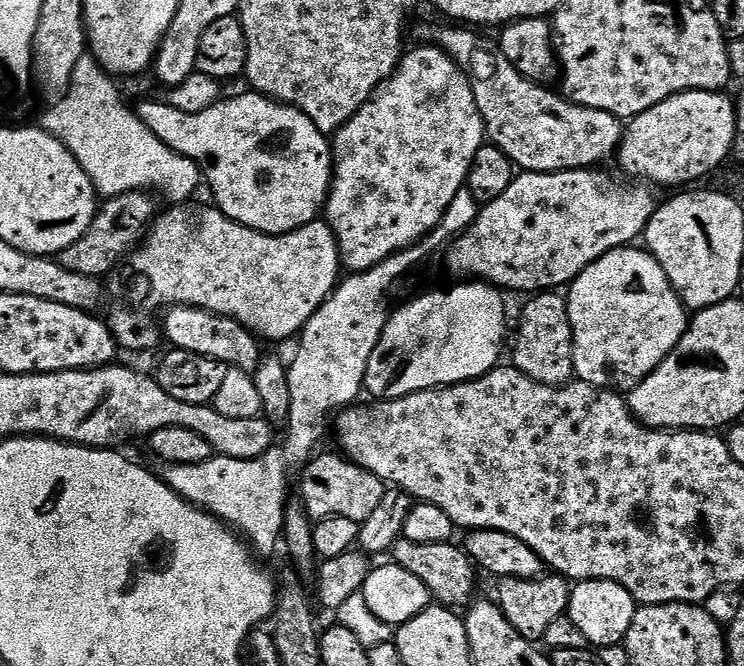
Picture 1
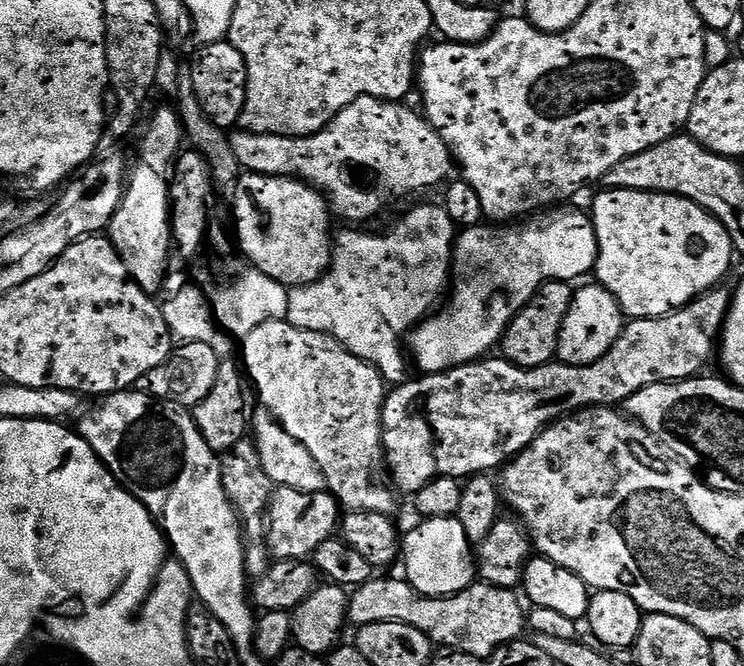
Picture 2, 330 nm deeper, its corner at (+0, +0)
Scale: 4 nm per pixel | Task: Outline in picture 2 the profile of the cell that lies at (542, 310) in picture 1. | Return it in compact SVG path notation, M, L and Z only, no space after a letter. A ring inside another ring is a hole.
M549 280L525 308L508 324L502 341L503 359L516 364L519 368L540 368L553 363L556 347L560 341L560 331L566 314L572 305L574 288L563 280Z

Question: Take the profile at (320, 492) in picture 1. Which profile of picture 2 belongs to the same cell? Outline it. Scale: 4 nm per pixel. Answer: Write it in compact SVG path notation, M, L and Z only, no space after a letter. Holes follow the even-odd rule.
M277 487L266 513L268 550L276 560L303 560L322 542L333 539L342 520L342 509L329 492L303 492Z

